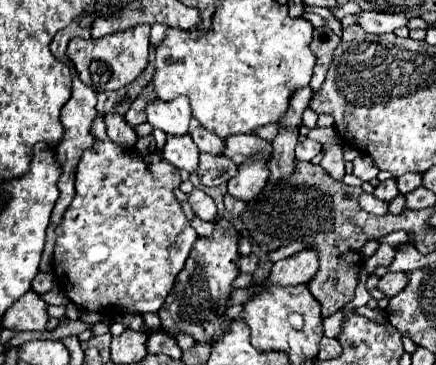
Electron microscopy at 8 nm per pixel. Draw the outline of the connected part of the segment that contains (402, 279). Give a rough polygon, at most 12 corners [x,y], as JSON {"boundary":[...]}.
{"boundary":[[388,272],[378,288],[396,296],[408,284],[408,272]]}

